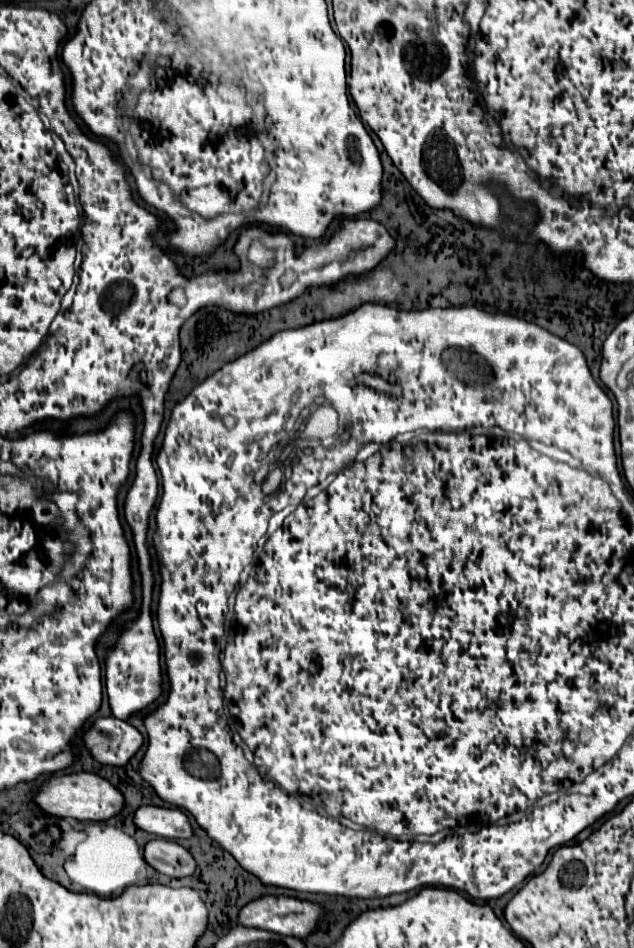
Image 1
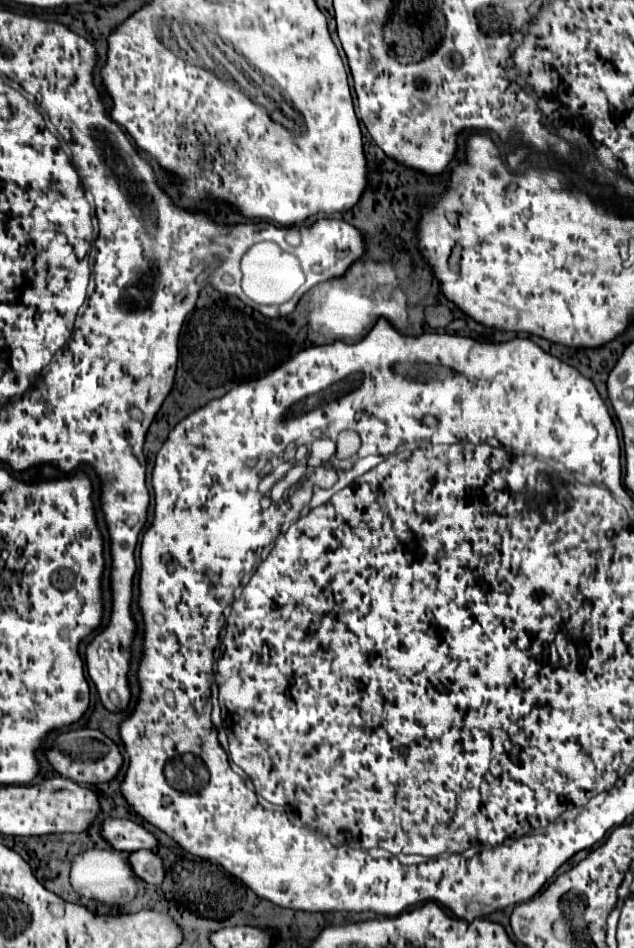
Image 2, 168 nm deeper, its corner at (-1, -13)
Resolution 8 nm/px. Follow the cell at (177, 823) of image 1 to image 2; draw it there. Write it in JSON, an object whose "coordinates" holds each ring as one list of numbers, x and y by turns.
{"coordinates":[[105,819,101,823,101,837,117,851,133,853,139,849,153,849,157,847,157,839,143,829,141,825,129,819]]}

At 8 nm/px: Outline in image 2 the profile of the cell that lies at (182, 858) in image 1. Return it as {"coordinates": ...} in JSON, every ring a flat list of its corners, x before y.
{"coordinates":[[135,851,129,855,129,865,135,871,135,875,139,879,143,879,145,883,161,883,165,877,163,865,159,855,155,855,153,851]]}

